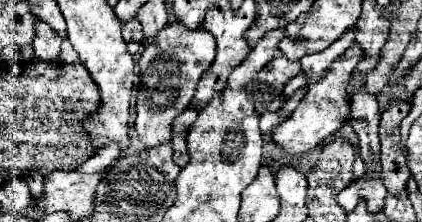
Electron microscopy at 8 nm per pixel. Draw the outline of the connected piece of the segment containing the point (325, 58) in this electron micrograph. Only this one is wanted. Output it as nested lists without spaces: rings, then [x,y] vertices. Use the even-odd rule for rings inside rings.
[[[348,30],[340,40],[336,40],[332,46],[328,46],[326,50],[322,52],[316,52],[316,54],[308,54],[300,60],[300,66],[302,66],[302,72],[300,76],[294,76],[292,82],[288,82],[288,86],[284,88],[284,96],[290,98],[300,86],[306,86],[306,84],[312,84],[316,82],[316,78],[322,78],[324,72],[330,68],[330,64],[344,56],[344,52],[348,50],[348,46],[352,46],[354,42],[354,32]]]

